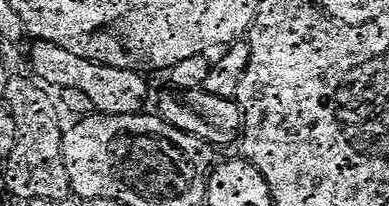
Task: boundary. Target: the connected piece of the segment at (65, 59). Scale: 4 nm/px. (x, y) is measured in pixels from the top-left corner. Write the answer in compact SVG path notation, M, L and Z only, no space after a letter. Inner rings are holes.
M35 40L33 44L30 49L30 65L34 68L33 76L39 82L47 86L58 85L59 90L84 91L84 95L91 97L95 110L108 117L141 113L147 108L146 96L150 89L146 86L147 78L143 74L133 69L108 67L95 61L80 59L80 55L72 55L72 51L64 51L64 47L56 47L47 41Z

